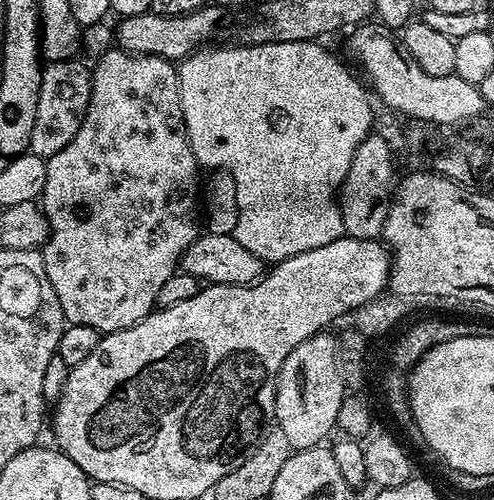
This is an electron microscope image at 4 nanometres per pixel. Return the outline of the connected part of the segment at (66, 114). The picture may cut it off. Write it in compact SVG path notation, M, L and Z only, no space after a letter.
M73 57L68 60L51 61L42 71L40 95L37 99L36 122L32 127L29 152L43 159L56 154L75 138L91 101L93 72Z

